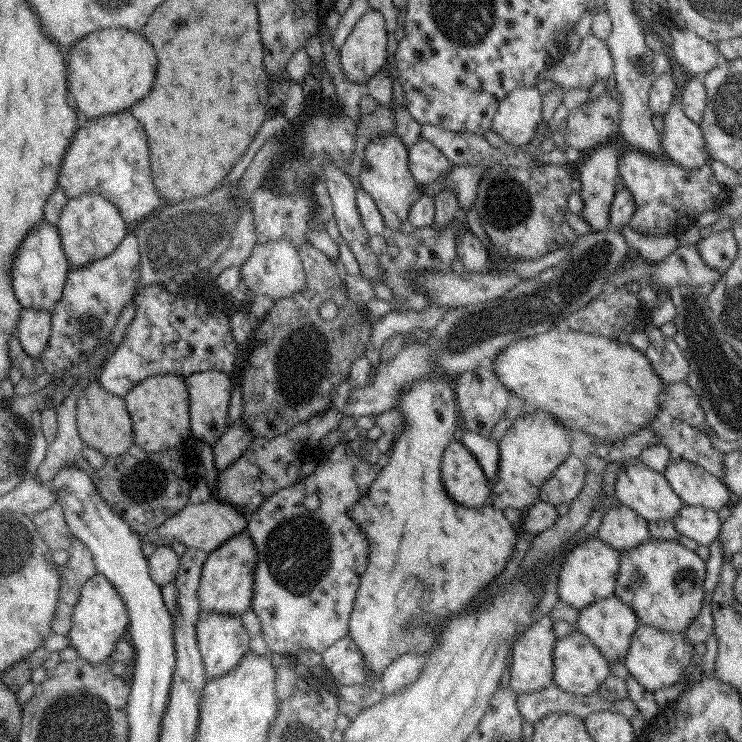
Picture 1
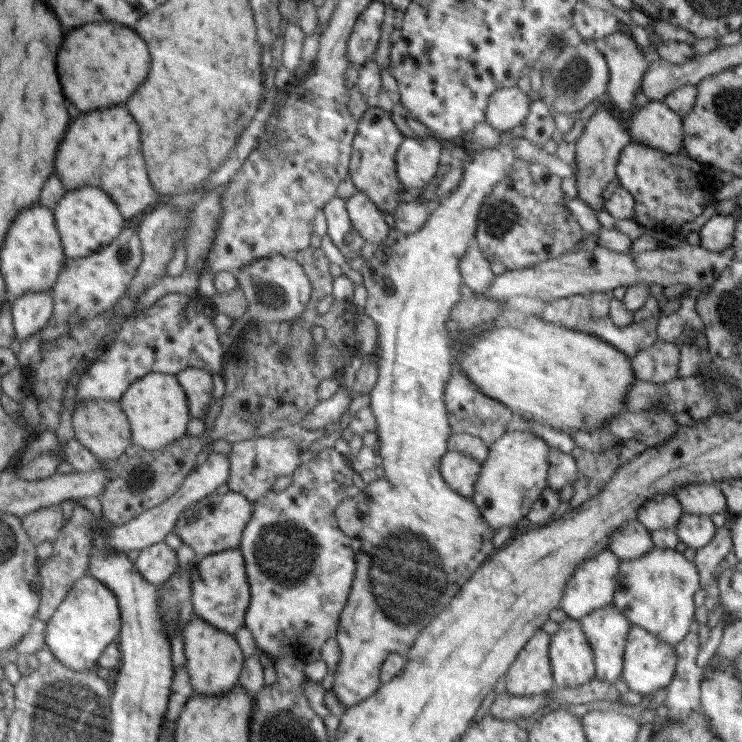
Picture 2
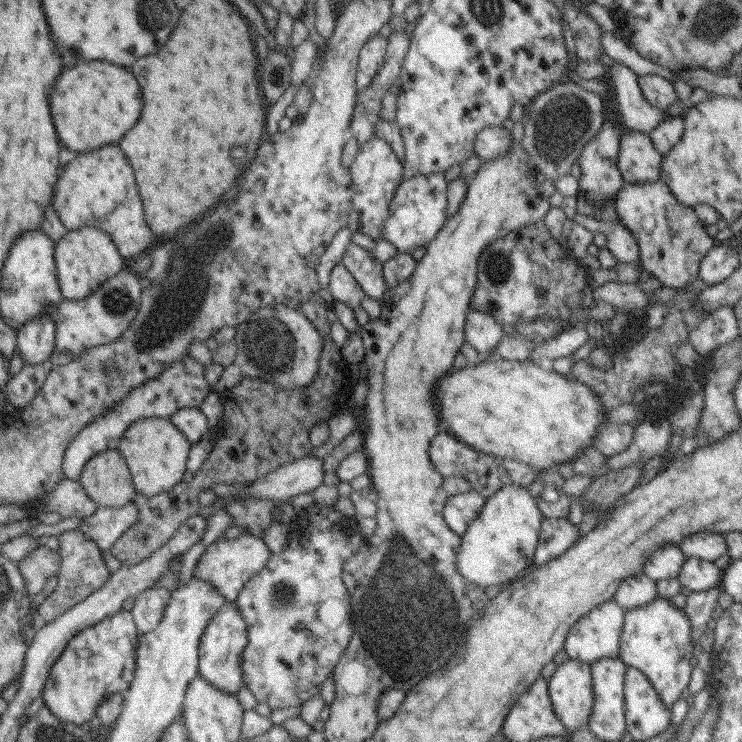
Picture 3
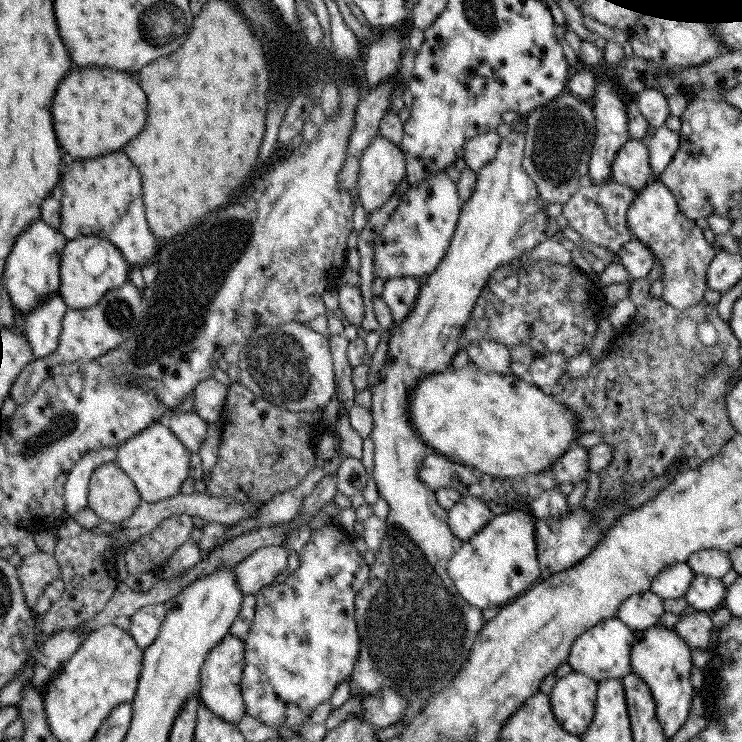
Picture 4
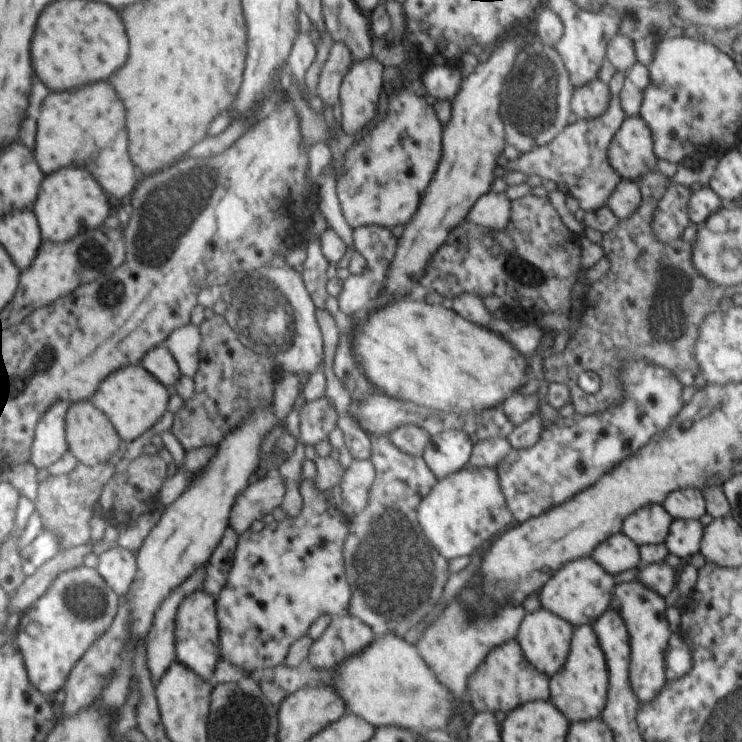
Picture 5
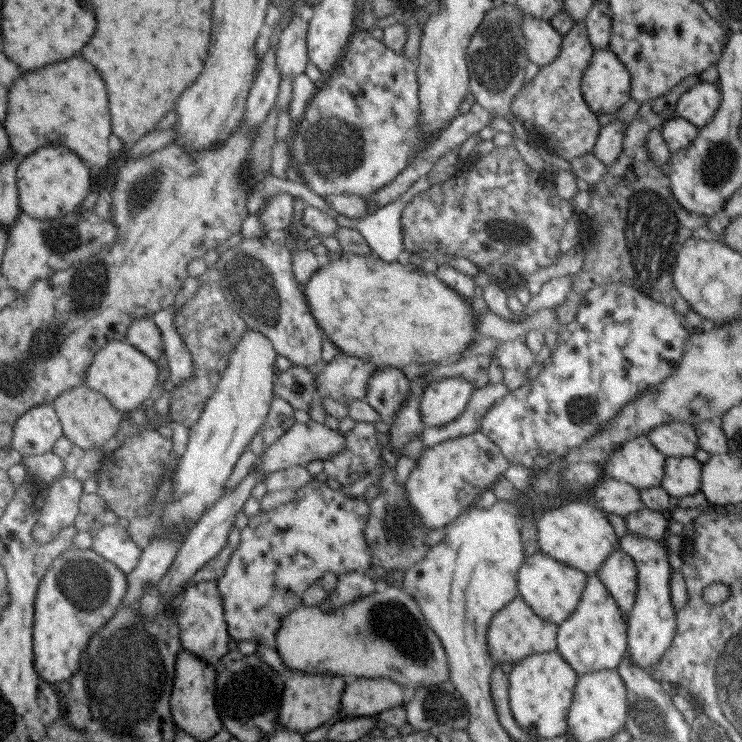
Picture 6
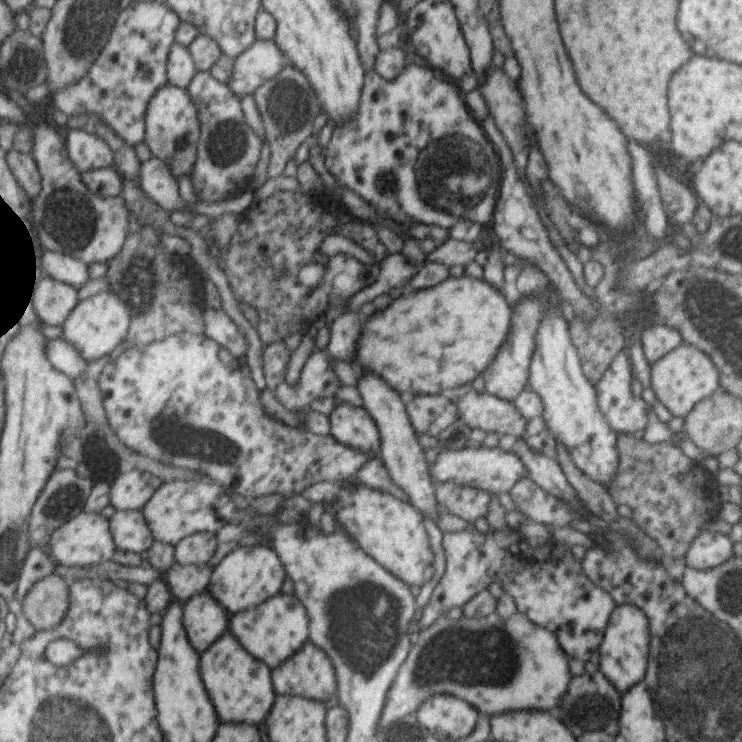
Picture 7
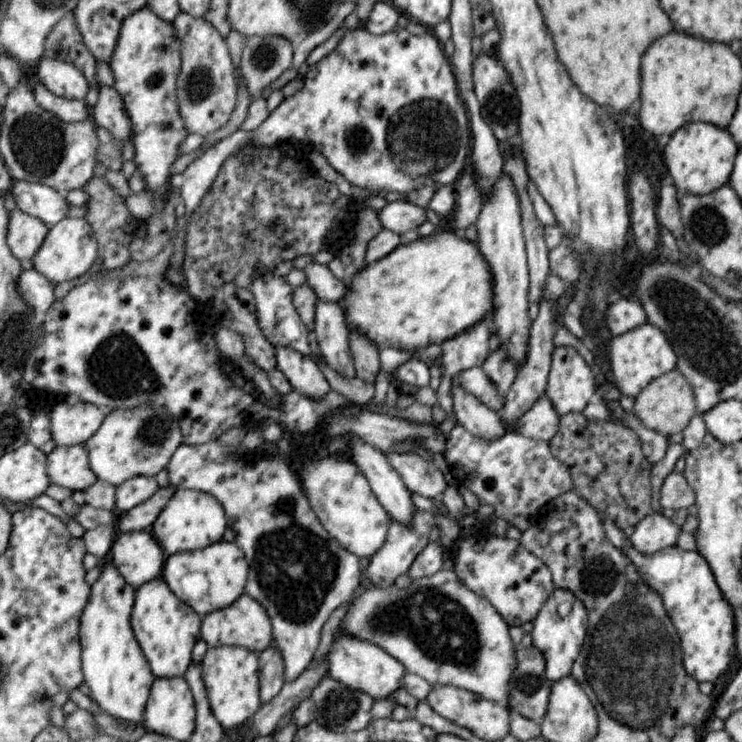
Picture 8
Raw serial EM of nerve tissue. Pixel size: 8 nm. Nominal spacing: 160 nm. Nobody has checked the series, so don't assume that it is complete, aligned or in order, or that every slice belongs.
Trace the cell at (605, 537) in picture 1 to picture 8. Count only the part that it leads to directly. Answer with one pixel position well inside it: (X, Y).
(131, 492)

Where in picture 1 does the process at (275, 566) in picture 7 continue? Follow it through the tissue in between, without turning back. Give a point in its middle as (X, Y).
(589, 573)

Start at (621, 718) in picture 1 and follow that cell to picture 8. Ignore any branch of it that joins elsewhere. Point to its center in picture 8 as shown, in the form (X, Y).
(169, 711)

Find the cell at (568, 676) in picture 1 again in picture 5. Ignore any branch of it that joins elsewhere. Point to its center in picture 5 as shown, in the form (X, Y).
(545, 638)

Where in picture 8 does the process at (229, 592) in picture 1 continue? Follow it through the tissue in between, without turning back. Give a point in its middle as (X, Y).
(560, 638)

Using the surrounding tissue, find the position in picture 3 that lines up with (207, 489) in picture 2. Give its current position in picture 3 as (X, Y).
(213, 535)

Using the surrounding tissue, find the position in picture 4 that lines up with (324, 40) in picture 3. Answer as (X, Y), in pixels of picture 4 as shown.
(335, 54)

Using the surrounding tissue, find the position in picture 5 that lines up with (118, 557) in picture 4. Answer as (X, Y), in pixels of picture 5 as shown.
(101, 496)

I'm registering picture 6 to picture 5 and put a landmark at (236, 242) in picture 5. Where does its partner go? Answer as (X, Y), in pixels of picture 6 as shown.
(222, 213)

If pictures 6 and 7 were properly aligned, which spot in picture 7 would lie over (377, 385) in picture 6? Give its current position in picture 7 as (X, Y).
(422, 415)

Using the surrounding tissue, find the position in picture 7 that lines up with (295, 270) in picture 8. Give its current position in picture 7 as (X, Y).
(343, 316)

